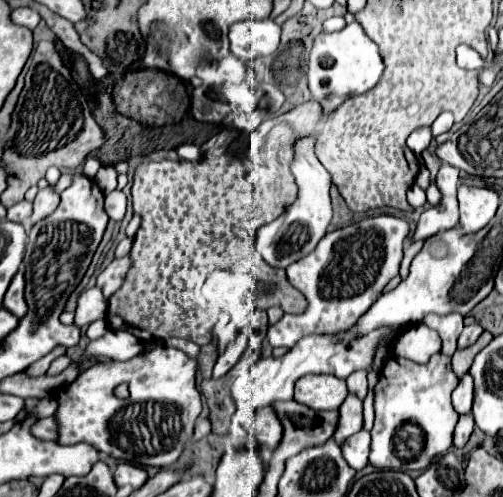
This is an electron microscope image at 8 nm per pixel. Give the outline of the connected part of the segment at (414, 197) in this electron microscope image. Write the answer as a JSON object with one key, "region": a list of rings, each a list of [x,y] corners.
{"region":[[[413,185],[413,187],[407,191],[406,195],[411,207],[421,207],[421,205],[425,205],[425,191],[423,191],[419,185]]]}

